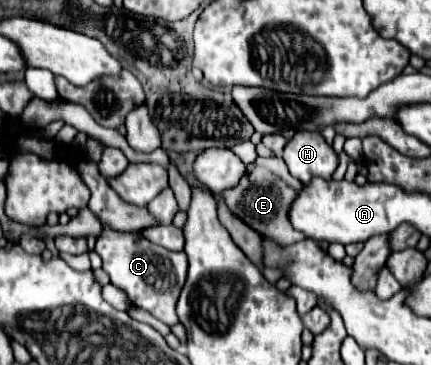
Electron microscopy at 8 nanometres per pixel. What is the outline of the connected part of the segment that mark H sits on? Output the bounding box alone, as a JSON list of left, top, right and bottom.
[284,131,340,183]

